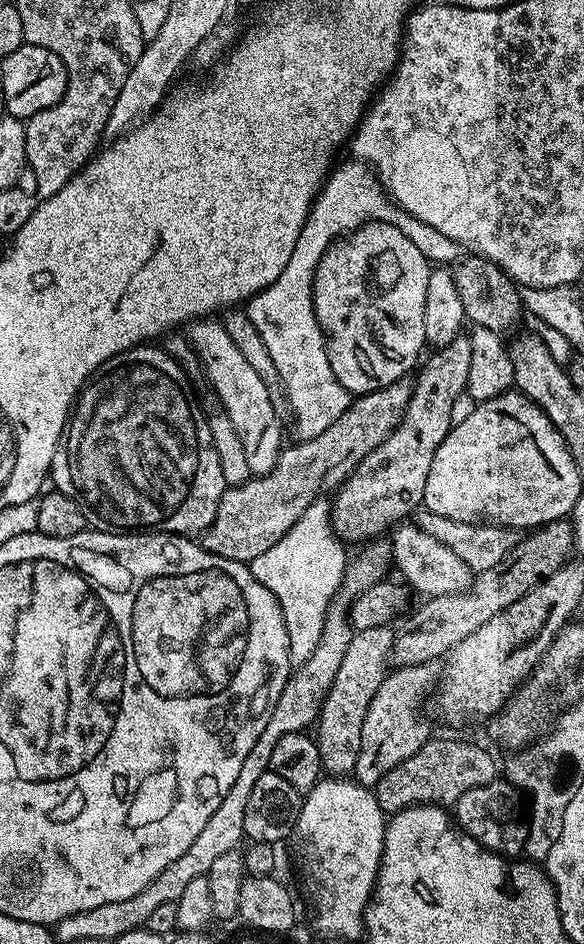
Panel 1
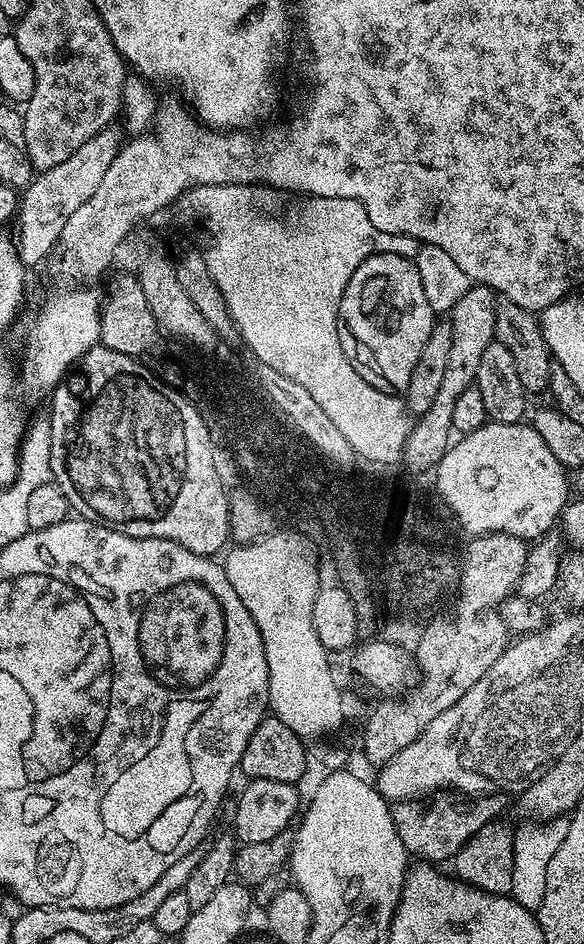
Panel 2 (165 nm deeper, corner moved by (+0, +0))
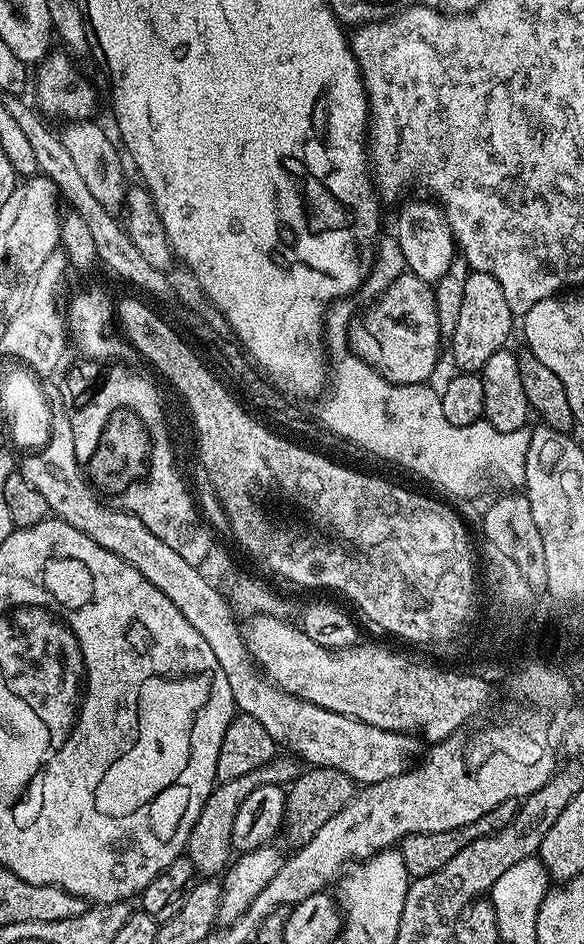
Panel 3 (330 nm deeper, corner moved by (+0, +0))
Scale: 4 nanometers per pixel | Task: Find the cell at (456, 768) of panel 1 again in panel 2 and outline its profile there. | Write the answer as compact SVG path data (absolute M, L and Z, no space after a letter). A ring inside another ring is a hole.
M492 790L487 794L471 797L472 812L464 812L464 804L460 801L463 799L447 800L444 796L447 795L436 794L427 802L423 799L401 800L391 805L394 830L398 830L398 838L402 838L402 846L406 846L409 857L417 861L451 861L471 836L499 817L496 815L507 806L508 800L510 804L509 793Z

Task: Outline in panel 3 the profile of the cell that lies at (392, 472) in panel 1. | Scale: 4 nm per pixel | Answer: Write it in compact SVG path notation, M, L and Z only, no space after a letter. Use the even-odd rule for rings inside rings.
M469 271L462 310L458 313L458 326L454 326L454 334L450 338L452 360L457 364L457 369L460 372L480 373L486 361L509 343L512 323L513 314L510 306L506 306L506 294L502 294L502 286L498 286L498 281L485 272Z

